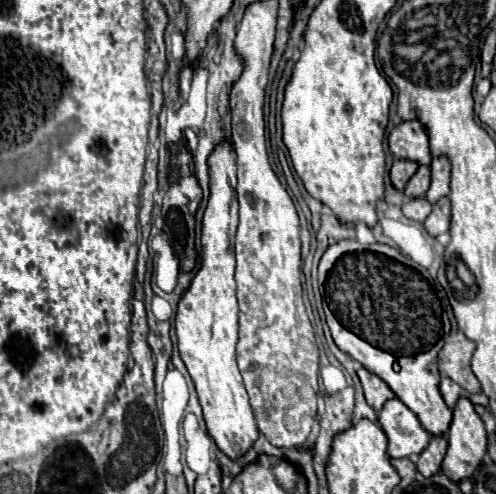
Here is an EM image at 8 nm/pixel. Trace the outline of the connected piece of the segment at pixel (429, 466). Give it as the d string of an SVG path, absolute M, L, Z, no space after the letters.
M432 437L430 445L420 453L416 467L424 477L432 477L432 475L440 473L440 467L442 467L444 455L446 455L446 447L448 447L446 437Z

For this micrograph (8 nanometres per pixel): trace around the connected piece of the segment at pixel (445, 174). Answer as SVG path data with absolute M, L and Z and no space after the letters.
M434 157L430 169L432 169L432 185L426 193L426 199L430 203L438 203L438 199L450 195L450 163L446 157Z

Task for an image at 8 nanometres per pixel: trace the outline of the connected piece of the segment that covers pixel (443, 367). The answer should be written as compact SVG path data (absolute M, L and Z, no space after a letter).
M470 339L448 341L438 353L440 375L450 377L468 393L480 393L480 381L470 369L470 359L474 353L474 343Z

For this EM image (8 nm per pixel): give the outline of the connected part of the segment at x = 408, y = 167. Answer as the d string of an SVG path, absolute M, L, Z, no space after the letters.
M396 159L392 169L390 169L390 181L392 185L398 189L398 191L404 191L408 179L416 173L418 165L414 161L402 161L402 159Z

